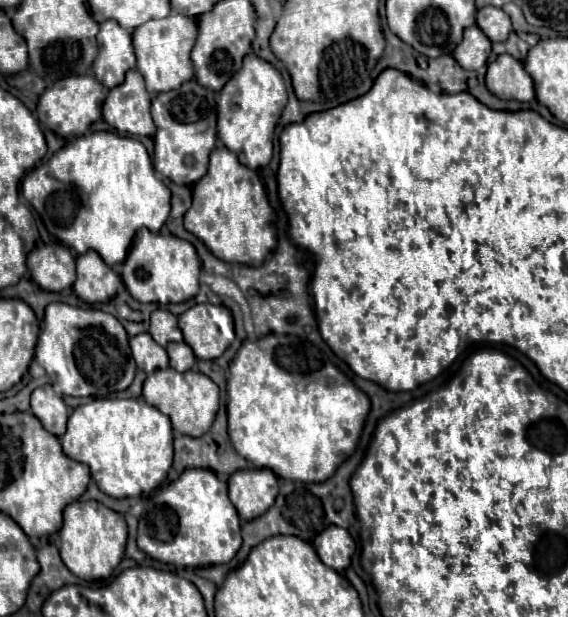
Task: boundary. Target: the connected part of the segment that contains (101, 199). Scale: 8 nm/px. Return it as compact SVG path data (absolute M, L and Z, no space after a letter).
M96 131L80 135L58 149L52 159L40 167L34 167L22 181L22 195L38 211L46 229L56 235L64 245L78 253L86 249L98 249L104 261L110 265L122 263L130 249L130 241L140 227L160 231L170 213L170 189L160 177L156 177L146 147L132 139L110 131Z

